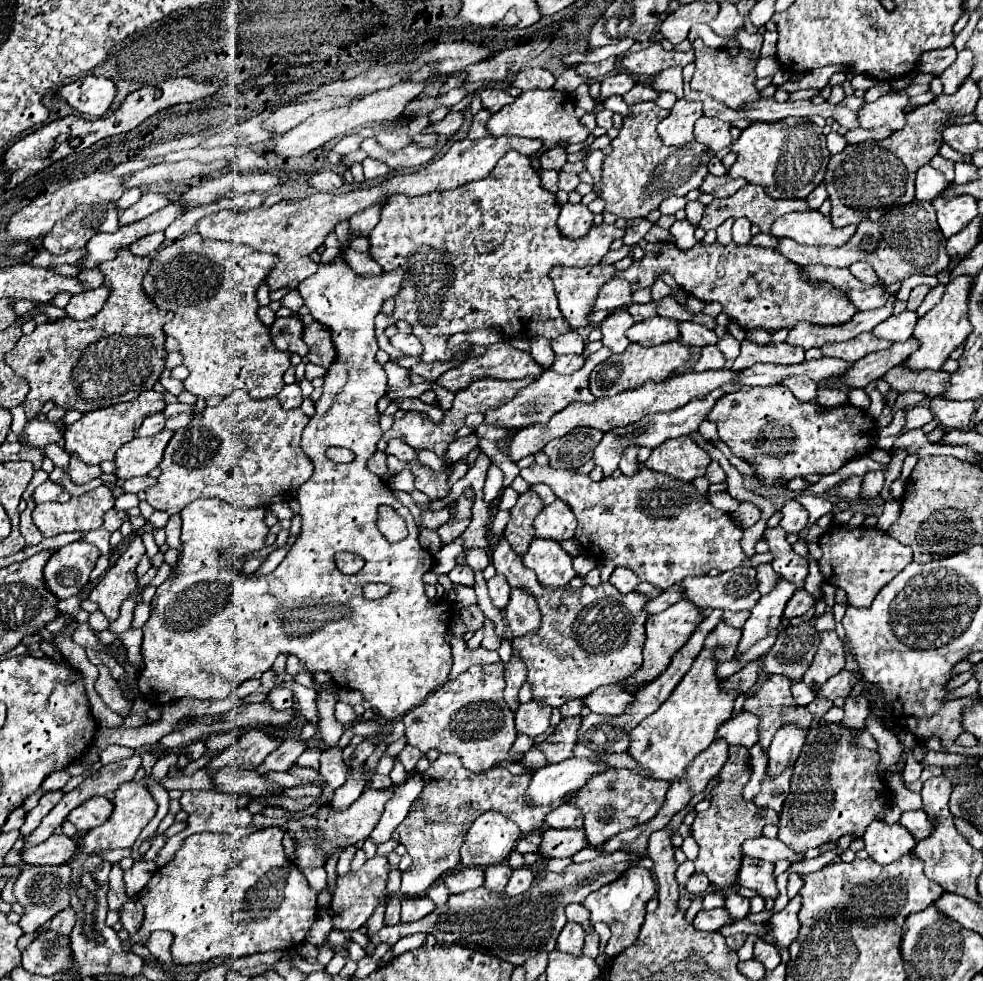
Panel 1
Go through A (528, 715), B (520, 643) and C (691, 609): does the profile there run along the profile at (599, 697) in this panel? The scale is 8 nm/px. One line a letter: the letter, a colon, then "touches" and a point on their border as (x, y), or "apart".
A: apart
B: touches (601, 686)
C: touches (625, 688)

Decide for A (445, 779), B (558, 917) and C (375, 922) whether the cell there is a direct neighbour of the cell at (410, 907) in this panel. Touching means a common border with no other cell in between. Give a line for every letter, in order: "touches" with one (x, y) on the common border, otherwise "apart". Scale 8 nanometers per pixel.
A: touches (413, 896)
B: touches (418, 919)
C: apart

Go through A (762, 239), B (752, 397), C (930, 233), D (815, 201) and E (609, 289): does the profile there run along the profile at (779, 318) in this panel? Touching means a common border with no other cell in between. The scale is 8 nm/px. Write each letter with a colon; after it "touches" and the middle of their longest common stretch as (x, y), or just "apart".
A: touches (761, 246)
B: apart
C: touches (787, 258)
D: apart
E: touches (627, 281)

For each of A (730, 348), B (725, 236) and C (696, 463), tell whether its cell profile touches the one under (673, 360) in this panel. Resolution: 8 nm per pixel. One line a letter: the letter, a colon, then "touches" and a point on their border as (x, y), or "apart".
A: apart
B: apart
C: apart

